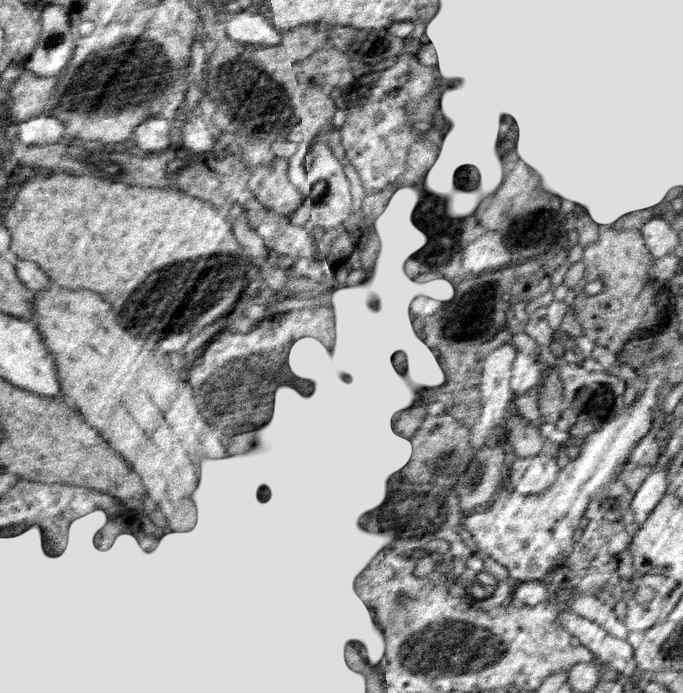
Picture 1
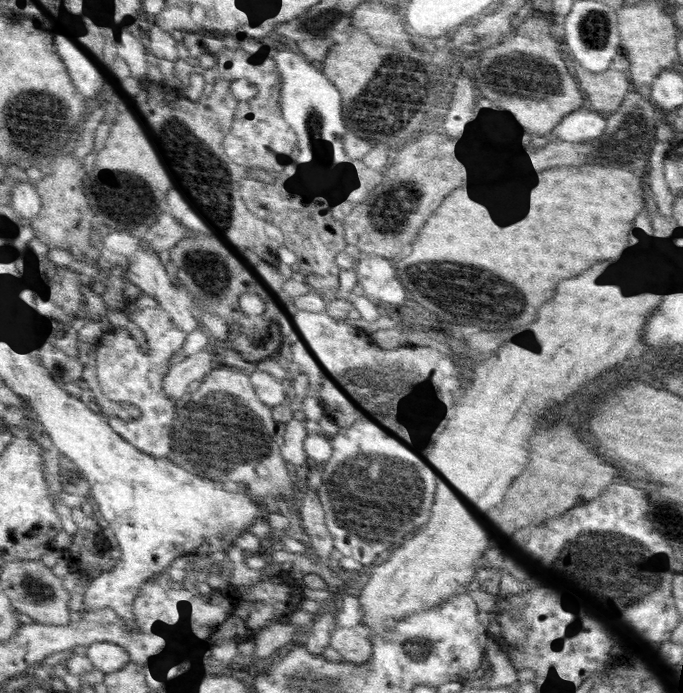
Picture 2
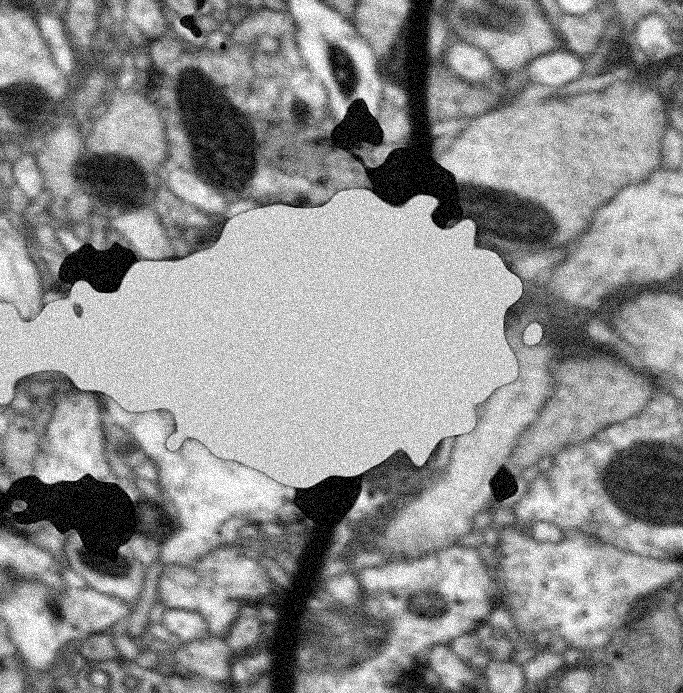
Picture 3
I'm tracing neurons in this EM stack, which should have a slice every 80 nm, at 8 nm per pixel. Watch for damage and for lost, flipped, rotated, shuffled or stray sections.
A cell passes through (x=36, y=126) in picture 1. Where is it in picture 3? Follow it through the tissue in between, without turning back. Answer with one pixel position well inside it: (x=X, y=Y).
(x=556, y=69)

